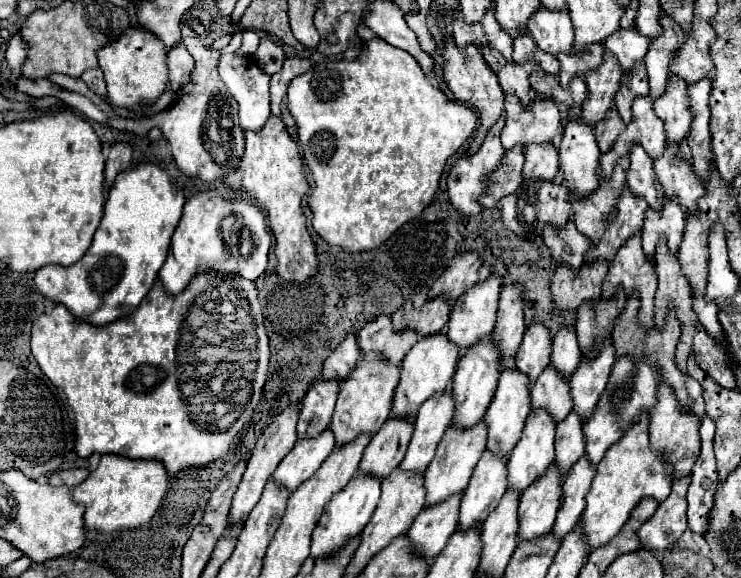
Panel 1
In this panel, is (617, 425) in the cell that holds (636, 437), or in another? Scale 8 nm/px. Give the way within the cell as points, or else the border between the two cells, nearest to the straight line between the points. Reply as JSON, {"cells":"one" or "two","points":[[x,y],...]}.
{"cells":"two","points":[[596,467],[606,456],[607,450],[612,445],[615,445],[639,421],[640,413],[643,410],[648,411]]}

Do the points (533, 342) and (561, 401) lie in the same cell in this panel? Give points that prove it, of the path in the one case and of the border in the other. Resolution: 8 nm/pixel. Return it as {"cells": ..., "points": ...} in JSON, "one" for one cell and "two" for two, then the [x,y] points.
{"cells":"two","points":[[532,383],[535,383],[537,381],[539,374],[541,374],[541,372],[543,372],[543,370],[547,368],[547,366],[549,366],[550,363]]}

